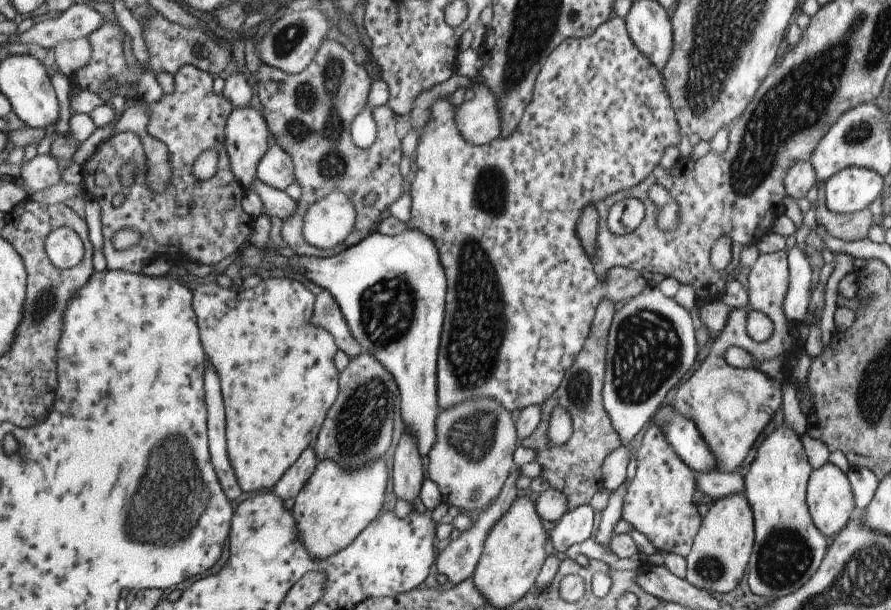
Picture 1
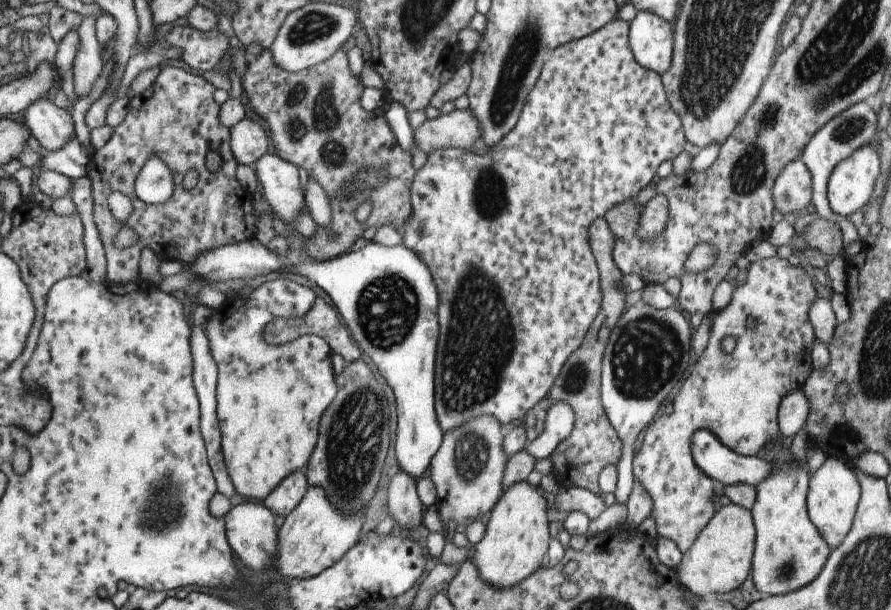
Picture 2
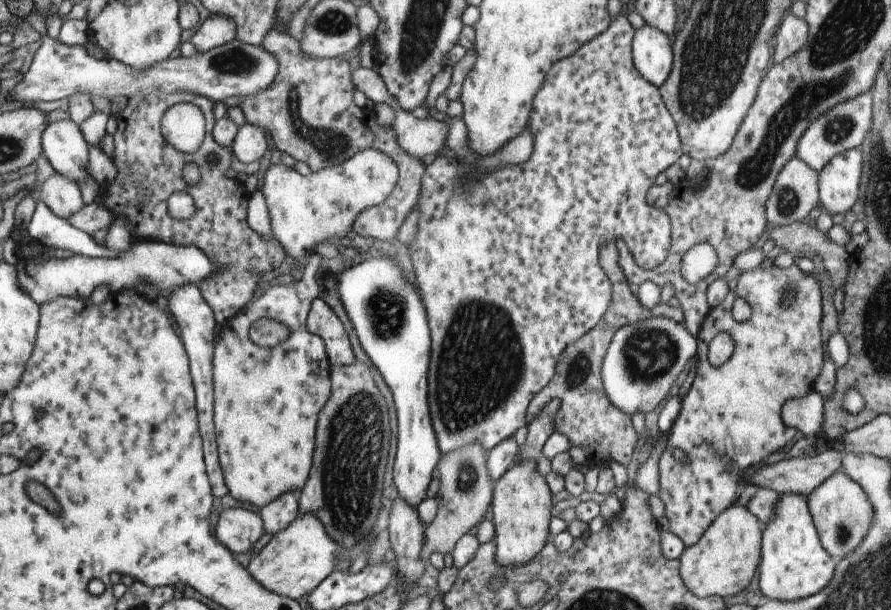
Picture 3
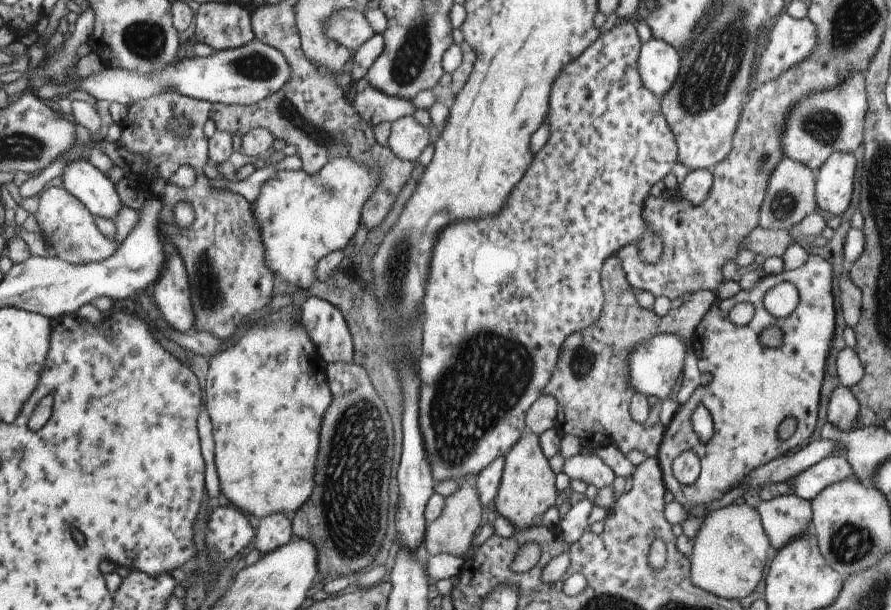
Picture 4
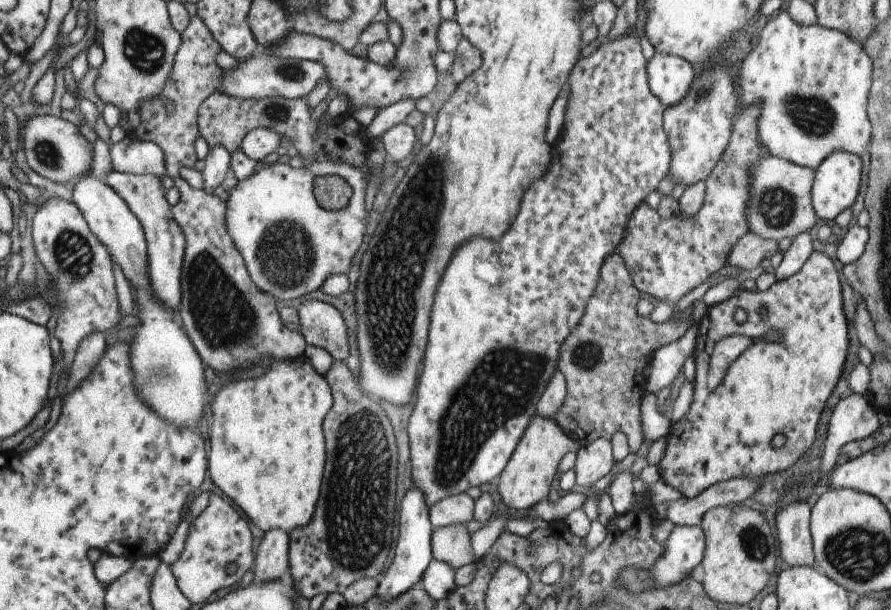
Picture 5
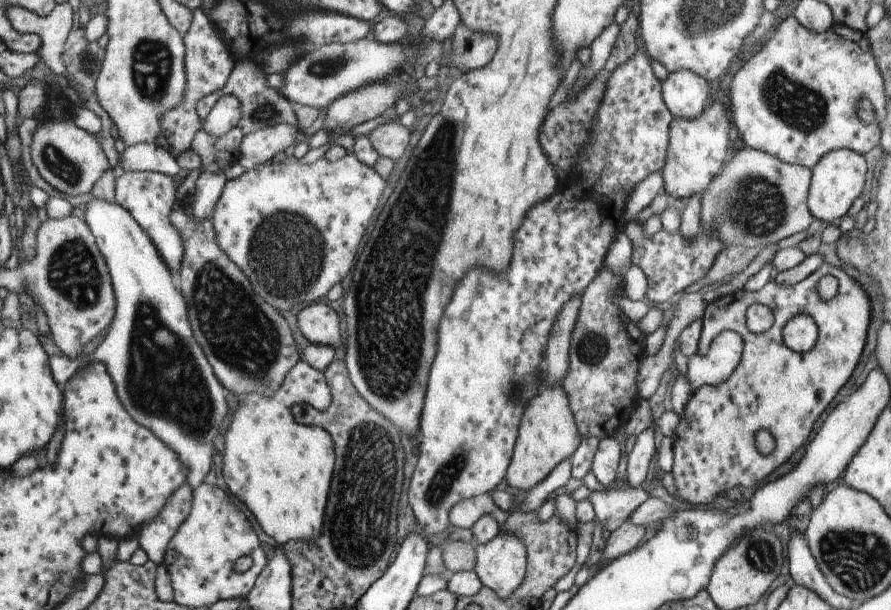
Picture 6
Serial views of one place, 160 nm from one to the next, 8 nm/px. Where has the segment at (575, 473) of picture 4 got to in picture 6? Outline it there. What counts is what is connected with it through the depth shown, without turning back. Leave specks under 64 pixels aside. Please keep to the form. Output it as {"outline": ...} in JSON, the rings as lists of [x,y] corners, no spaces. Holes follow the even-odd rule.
{"outline":[[[603,436],[597,442],[597,450],[591,458],[589,471],[599,484],[606,489],[612,487],[621,452],[617,440],[612,436]]]}

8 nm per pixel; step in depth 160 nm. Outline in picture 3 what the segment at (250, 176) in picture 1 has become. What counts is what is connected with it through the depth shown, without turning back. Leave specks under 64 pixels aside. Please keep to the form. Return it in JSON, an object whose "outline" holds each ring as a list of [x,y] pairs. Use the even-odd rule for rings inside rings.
{"outline":[[[245,122],[237,129],[230,150],[239,162],[245,164],[255,162],[263,156],[268,148],[265,138],[266,133],[264,131]]]}

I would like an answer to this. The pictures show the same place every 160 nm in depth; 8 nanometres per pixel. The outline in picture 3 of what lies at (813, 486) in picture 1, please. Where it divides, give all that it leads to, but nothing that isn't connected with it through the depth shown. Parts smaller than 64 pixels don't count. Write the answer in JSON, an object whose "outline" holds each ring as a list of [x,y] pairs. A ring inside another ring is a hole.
{"outline":[[[841,469],[835,471],[806,496],[806,505],[820,545],[835,564],[857,548],[872,523],[873,509],[867,495]]]}

